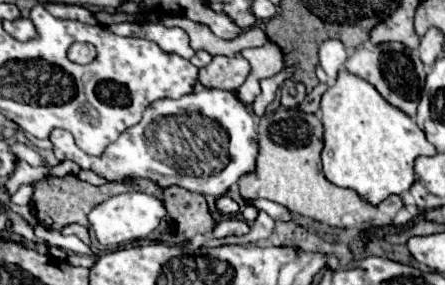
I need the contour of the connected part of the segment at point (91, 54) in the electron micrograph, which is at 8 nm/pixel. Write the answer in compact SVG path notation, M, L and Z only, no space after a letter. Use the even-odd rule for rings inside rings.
M73 44L69 50L69 60L77 64L89 64L95 60L95 48L91 44Z

